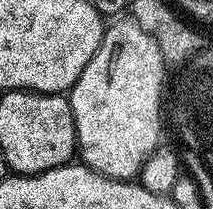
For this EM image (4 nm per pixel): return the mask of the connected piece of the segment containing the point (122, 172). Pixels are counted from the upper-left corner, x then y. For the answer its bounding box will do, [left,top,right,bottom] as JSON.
[67,26,163,180]

